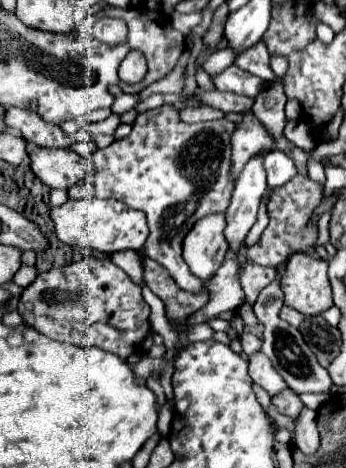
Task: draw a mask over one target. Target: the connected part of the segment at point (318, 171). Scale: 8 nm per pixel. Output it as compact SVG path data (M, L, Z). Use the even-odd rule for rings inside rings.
M309 158L307 160L307 166L309 166L309 178L315 180L315 182L325 182L325 170L323 166L315 160L315 158Z

